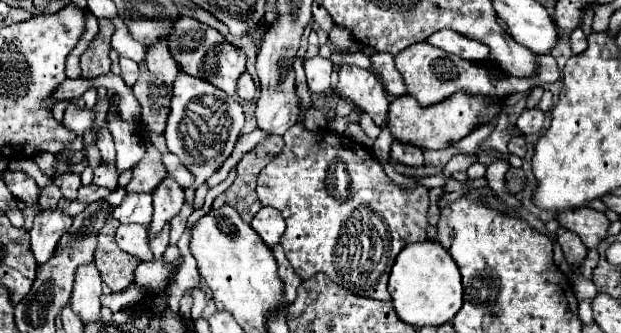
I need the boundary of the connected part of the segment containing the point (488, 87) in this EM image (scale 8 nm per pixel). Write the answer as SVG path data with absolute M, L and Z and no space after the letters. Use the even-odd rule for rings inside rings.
M413 43L405 51L395 55L397 69L401 71L403 81L407 85L407 93L411 97L415 97L419 101L419 105L423 105L423 107L441 103L443 99L447 99L449 95L453 95L457 91L465 91L471 95L485 95L485 97L507 97L513 93L527 93L529 89L543 85L543 83L555 83L559 79L559 67L557 67L555 59L551 55L541 55L539 61L541 61L539 75L529 77L529 79L519 79L519 77L507 77L505 73L495 77L487 67L465 61L453 53L445 53L429 43Z

